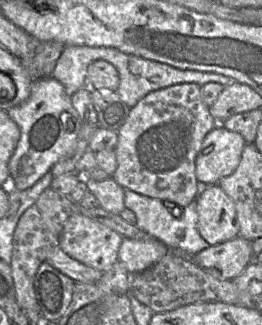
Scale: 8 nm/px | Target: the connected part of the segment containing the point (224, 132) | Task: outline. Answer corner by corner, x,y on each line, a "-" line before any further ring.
217,124
204,138
195,160
195,176
199,182
215,185
237,169
246,141
237,132

